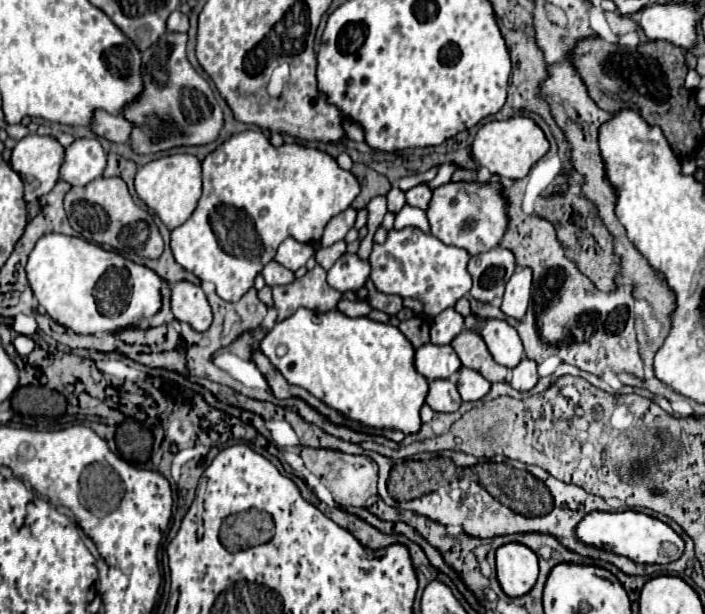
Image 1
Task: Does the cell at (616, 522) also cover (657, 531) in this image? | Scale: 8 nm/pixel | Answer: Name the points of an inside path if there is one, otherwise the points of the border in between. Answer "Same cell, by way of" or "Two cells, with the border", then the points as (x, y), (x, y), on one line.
Same cell, by way of (634, 528)

